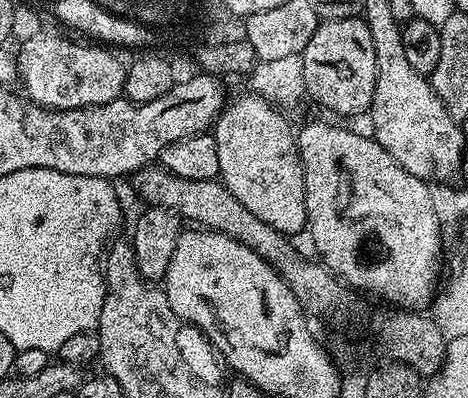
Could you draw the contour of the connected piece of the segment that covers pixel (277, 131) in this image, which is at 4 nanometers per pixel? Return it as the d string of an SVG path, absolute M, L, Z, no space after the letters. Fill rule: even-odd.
M255 93L240 95L229 102L214 124L218 145L218 176L224 188L258 221L266 221L283 235L295 237L308 226L306 193L302 177L302 161L296 144L297 132L288 119L271 107L265 96Z

